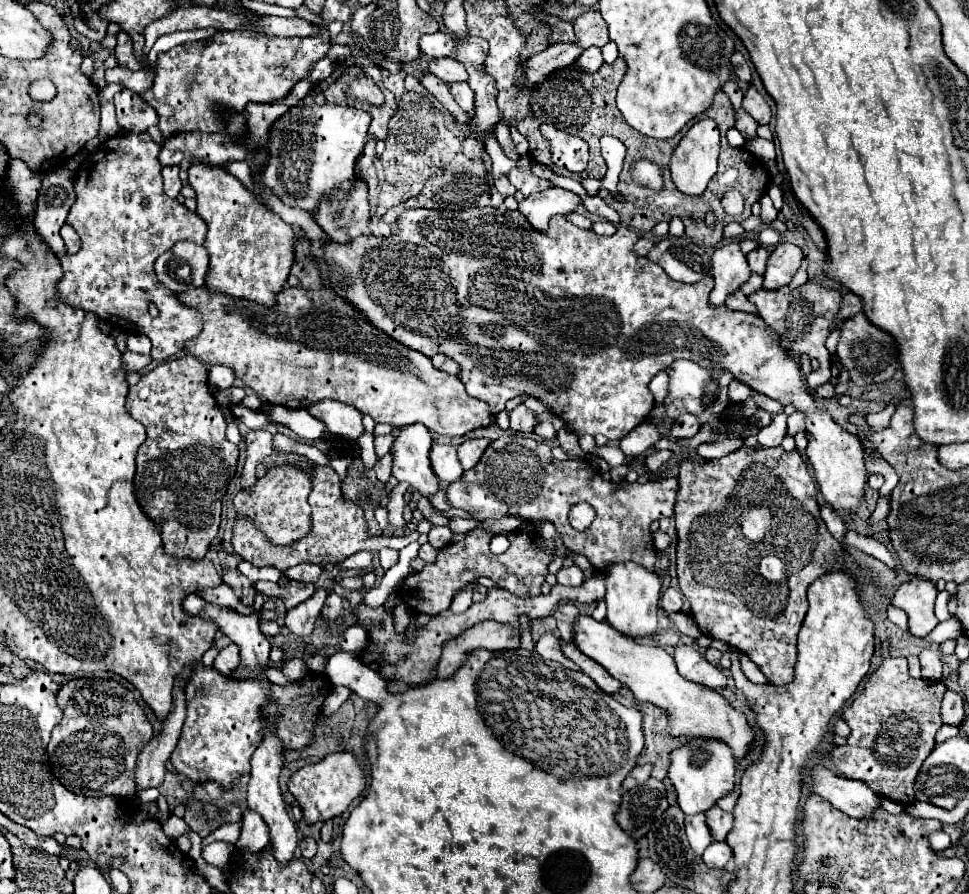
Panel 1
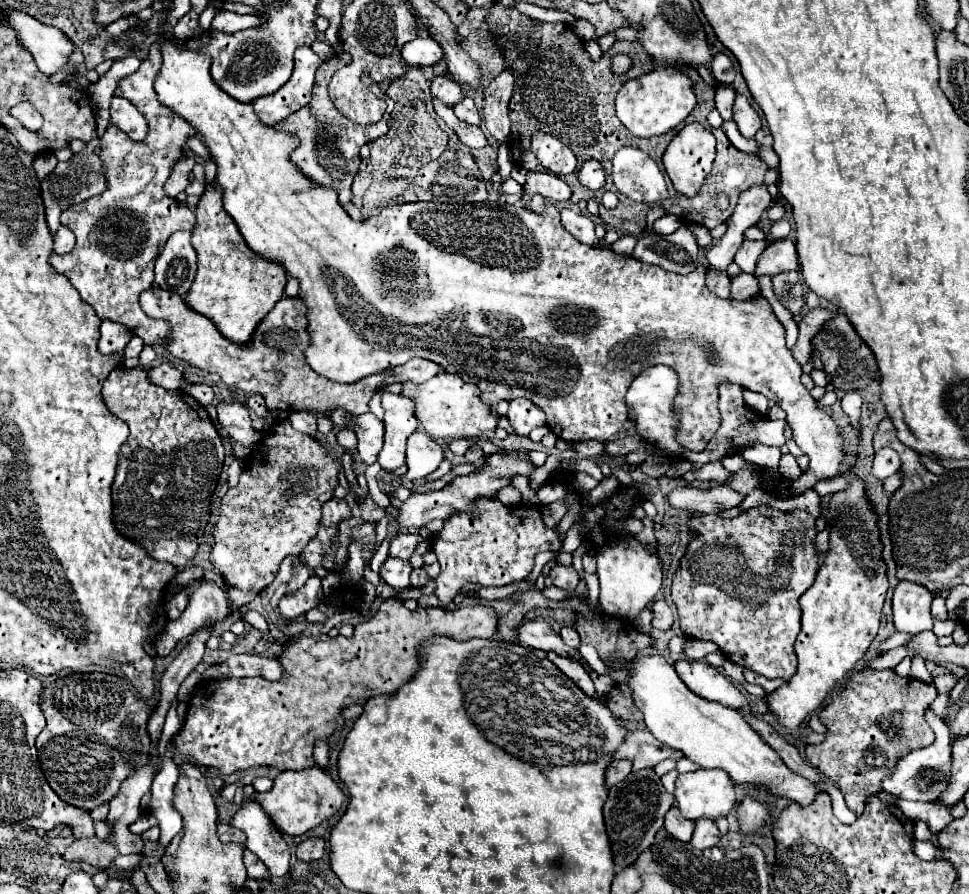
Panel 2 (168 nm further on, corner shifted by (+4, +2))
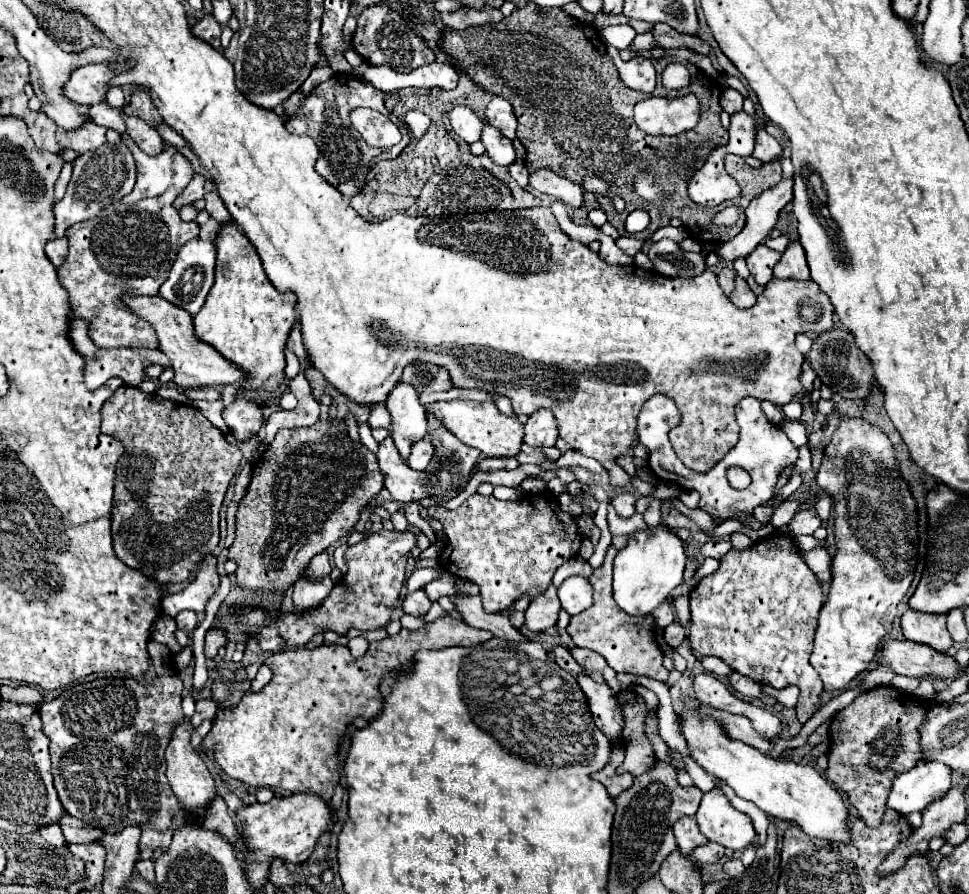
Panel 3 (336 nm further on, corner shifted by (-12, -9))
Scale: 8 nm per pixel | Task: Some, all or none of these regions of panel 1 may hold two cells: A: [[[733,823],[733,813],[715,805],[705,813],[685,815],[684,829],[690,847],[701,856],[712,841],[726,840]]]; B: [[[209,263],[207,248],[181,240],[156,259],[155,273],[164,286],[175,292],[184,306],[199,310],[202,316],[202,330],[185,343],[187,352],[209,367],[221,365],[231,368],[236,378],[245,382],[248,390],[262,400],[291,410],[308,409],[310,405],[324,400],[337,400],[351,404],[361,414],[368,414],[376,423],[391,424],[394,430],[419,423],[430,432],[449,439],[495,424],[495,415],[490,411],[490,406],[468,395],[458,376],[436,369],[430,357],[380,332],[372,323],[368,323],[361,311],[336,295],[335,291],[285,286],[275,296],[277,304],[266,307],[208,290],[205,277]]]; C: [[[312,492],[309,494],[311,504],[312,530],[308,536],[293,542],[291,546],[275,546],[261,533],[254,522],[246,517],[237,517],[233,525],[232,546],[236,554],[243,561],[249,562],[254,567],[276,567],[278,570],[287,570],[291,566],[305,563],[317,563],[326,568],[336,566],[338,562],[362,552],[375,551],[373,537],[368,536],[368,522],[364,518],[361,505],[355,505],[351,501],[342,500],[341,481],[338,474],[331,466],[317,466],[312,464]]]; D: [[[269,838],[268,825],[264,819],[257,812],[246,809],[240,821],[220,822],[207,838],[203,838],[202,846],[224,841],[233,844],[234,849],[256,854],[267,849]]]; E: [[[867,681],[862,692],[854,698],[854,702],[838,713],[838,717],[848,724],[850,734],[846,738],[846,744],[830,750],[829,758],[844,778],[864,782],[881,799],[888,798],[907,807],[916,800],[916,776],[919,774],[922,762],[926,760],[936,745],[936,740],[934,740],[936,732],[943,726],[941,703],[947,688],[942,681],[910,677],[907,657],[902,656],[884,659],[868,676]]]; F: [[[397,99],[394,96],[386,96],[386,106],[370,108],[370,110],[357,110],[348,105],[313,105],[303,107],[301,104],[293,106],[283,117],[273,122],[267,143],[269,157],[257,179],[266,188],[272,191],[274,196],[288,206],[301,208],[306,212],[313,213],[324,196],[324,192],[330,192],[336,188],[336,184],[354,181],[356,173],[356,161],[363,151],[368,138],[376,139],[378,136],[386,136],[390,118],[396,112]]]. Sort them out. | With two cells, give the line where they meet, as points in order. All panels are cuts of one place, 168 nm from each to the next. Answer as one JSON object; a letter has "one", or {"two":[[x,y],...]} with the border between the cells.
{"A":{"two":[[705,813],[704,819],[713,840]]},"B":{"two":[[204,286],[184,289],[175,293]]},"C":"one","D":{"two":[[242,818],[242,827],[234,846]]},"E":"one","F":{"two":[[362,110],[367,112],[371,118],[366,134],[368,137]]}}

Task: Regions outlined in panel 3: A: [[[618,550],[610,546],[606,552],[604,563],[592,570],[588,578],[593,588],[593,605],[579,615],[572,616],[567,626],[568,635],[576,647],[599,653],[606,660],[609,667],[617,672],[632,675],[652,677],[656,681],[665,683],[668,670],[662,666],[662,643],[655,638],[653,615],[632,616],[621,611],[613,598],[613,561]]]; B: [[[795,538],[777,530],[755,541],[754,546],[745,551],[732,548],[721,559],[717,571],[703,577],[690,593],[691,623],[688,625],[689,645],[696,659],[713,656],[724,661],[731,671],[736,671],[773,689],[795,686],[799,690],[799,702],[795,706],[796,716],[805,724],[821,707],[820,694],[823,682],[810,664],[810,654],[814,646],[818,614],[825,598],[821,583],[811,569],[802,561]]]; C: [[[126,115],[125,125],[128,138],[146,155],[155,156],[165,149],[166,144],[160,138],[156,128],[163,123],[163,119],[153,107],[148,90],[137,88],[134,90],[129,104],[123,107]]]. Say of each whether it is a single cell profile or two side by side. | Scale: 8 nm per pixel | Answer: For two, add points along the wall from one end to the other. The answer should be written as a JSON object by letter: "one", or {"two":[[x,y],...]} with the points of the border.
{"A":"one","B":"one","C":{"two":[[126,115],[137,115],[155,129]]}}

